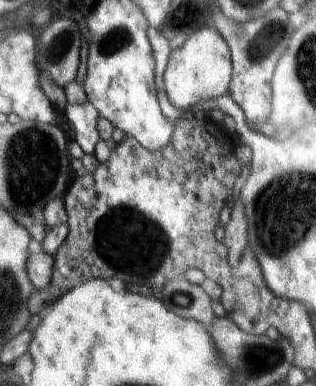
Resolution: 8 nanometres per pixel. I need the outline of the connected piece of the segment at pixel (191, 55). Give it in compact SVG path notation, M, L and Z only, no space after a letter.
M212 27L196 30L180 47L172 50L163 74L164 90L168 100L174 108L180 108L185 113L200 100L212 100L229 94L230 80L232 62L228 44Z

